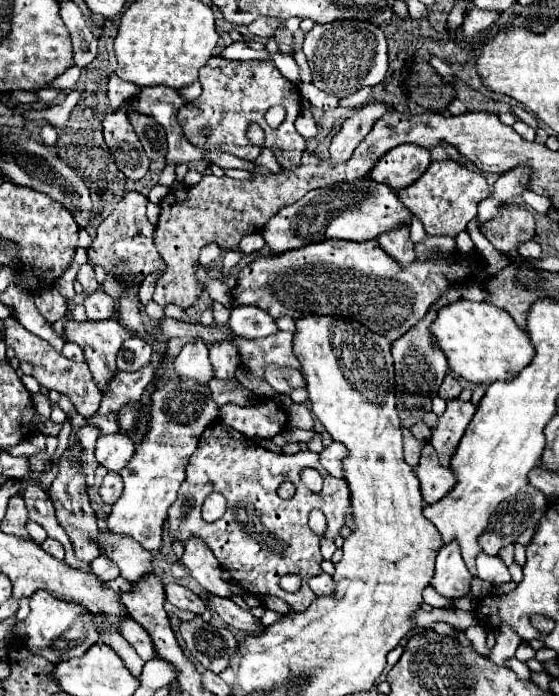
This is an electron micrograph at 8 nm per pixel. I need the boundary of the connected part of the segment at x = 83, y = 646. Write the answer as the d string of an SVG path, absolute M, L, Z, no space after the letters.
M45 590L37 592L31 602L31 612L23 626L15 628L15 632L23 638L23 644L29 652L47 658L51 664L59 664L63 660L79 658L83 656L93 644L99 642L99 632L93 624L91 614L83 610L83 606L75 606L69 602L59 602L57 598L51 598Z

